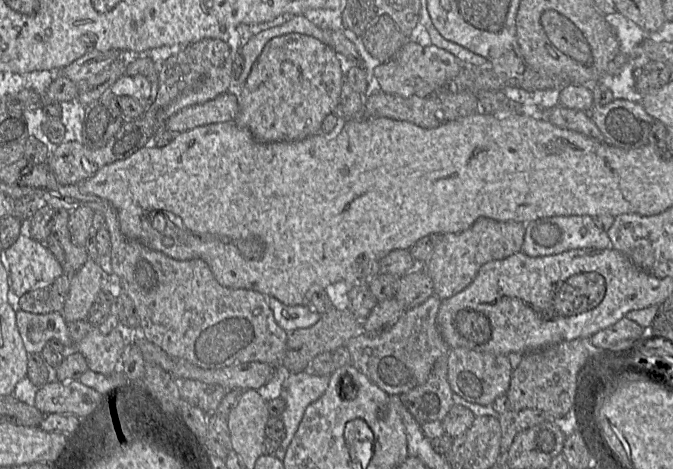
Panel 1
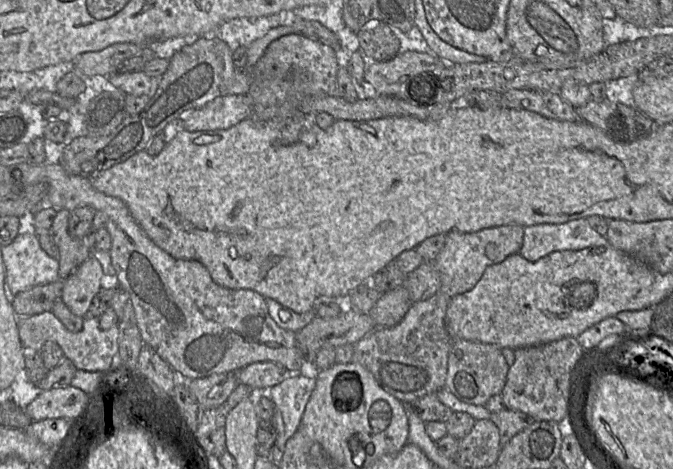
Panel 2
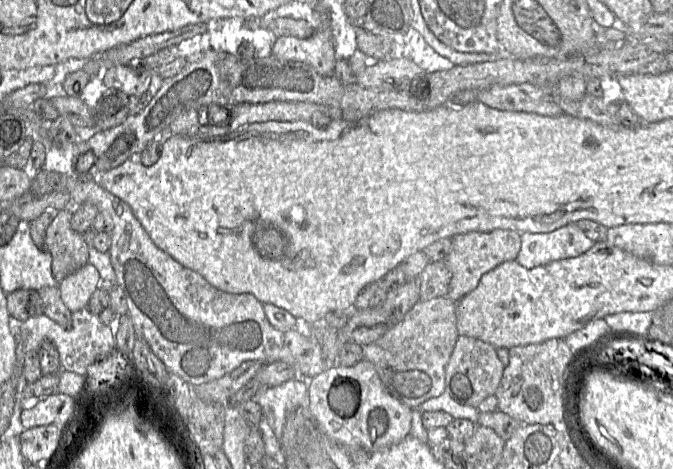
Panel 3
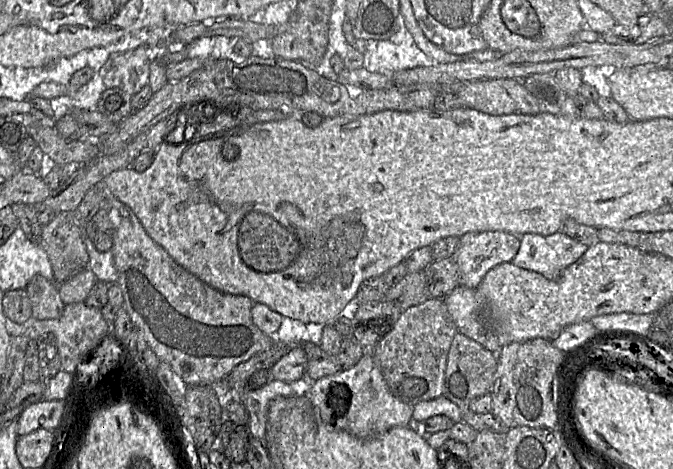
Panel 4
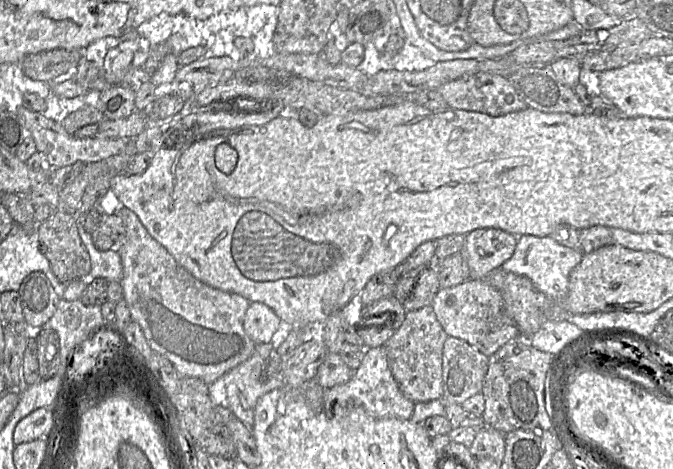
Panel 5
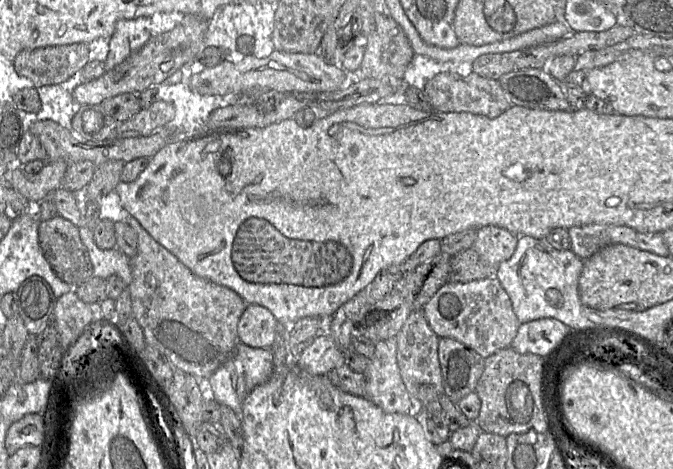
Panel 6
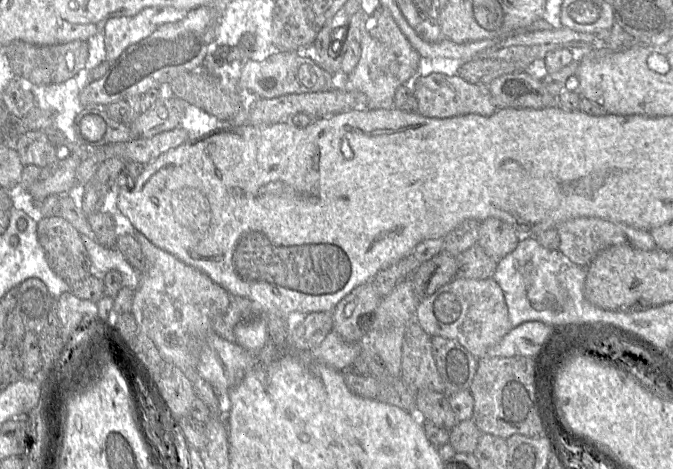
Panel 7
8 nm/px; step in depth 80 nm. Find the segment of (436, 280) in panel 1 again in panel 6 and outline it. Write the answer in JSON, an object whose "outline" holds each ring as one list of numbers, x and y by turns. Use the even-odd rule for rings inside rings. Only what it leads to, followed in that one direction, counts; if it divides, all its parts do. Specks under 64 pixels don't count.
{"outline":[[486,225,477,229,476,240,471,247,485,265,497,267,514,254,517,242,518,236,509,230]]}

